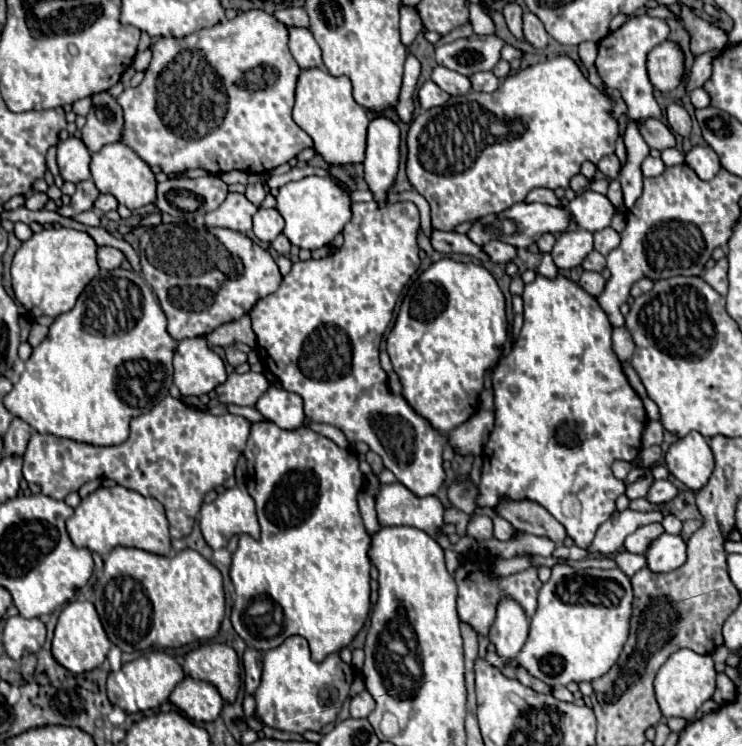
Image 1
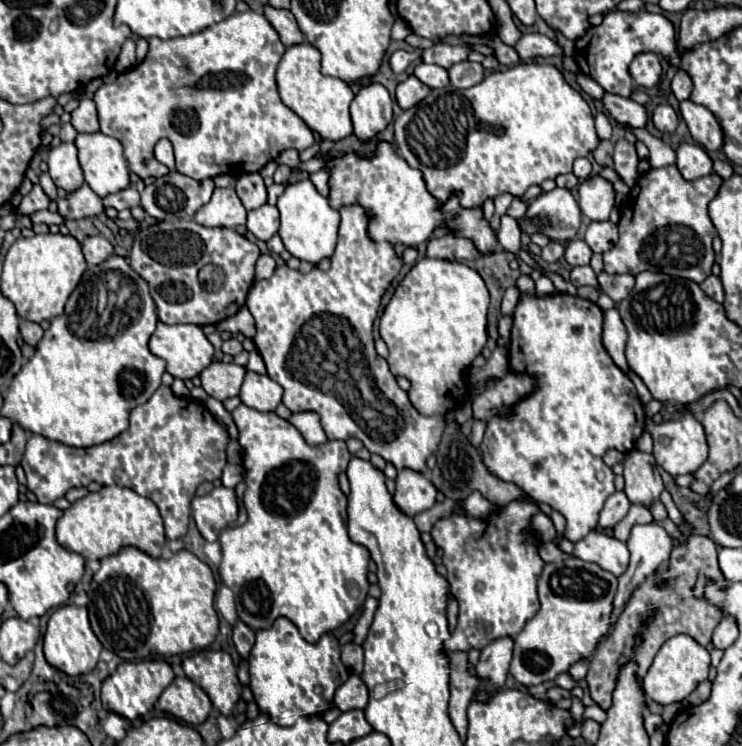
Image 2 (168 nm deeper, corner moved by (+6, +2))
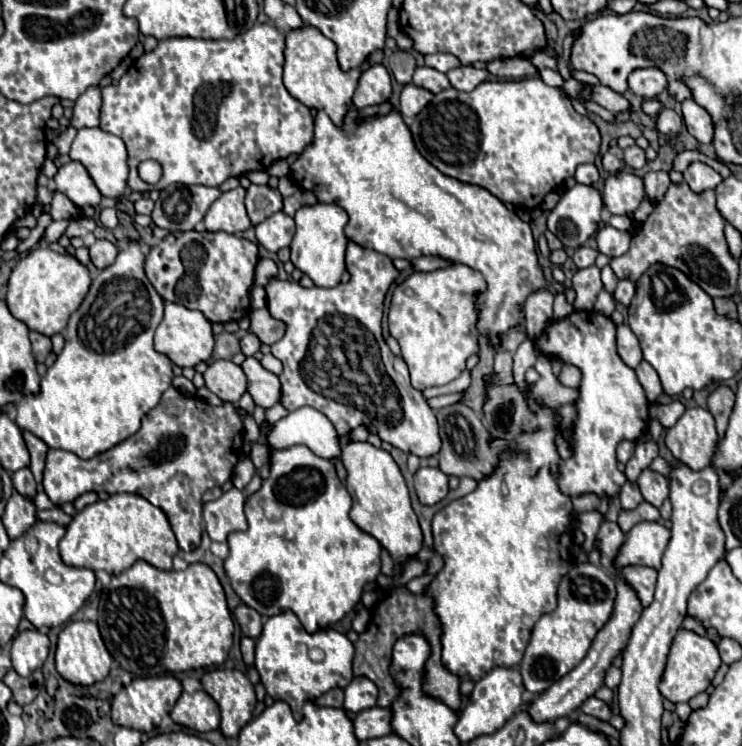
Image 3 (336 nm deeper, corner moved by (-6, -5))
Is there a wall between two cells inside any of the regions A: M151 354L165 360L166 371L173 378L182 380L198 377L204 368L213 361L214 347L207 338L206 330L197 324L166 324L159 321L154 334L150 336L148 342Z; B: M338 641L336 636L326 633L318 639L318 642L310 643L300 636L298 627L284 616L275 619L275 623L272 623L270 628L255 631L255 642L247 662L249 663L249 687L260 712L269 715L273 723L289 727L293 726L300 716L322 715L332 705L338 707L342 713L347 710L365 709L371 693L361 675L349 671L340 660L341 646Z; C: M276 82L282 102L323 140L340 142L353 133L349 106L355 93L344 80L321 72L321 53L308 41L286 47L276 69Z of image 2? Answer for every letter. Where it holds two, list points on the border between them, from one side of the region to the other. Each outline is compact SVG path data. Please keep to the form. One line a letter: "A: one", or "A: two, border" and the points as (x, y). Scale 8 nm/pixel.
A: one
B: two, border (351, 672), (335, 690), (332, 699), (333, 704)
C: one

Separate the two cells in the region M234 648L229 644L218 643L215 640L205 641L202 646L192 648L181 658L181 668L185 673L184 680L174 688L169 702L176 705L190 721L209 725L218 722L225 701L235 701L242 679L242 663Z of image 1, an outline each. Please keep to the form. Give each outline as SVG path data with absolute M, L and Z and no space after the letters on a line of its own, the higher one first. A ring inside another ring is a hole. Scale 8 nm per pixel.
M215 640L205 641L181 658L185 675L213 684L224 701L235 701L242 679L242 663L234 648Z
M185 675L184 680L174 688L169 702L176 705L190 721L197 724L209 725L218 722L225 701L218 689L210 682L196 680Z

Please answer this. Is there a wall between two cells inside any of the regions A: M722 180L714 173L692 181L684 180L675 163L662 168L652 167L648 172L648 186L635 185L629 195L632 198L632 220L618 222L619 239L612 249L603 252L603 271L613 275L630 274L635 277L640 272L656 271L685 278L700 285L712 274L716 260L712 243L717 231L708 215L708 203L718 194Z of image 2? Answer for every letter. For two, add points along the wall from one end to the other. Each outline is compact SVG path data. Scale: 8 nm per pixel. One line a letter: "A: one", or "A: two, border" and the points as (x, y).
A: one

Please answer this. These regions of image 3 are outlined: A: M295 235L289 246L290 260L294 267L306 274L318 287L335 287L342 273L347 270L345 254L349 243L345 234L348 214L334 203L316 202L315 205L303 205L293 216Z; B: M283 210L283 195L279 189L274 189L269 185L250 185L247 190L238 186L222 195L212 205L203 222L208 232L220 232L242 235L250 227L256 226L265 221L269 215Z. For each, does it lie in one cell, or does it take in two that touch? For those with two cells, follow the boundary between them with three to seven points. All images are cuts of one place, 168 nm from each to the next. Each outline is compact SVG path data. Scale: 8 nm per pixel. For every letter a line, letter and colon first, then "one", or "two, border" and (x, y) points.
A: one
B: two, border (246, 190), (244, 205), (247, 216), (253, 225)

